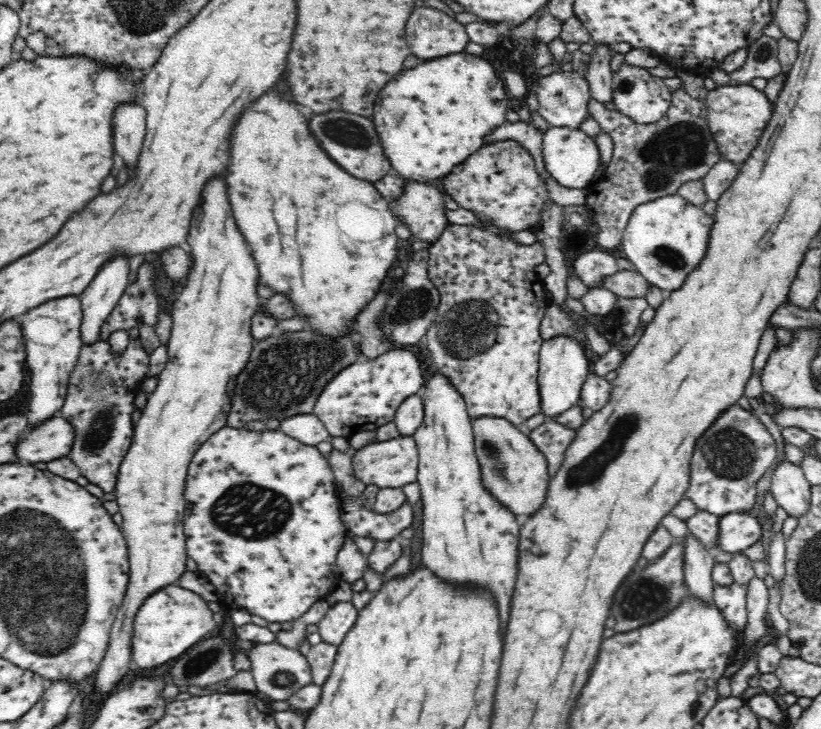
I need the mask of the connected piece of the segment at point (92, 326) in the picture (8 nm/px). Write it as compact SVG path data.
M116 253L112 255L96 273L92 282L79 294L83 307L82 342L91 345L99 340L101 324L119 304L130 276L130 255Z

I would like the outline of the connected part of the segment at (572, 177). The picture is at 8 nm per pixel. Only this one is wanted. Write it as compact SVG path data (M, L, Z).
M550 126L544 133L542 151L544 151L543 159L547 172L565 190L588 187L601 165L600 148L595 137L588 135L588 132L582 130L581 127Z

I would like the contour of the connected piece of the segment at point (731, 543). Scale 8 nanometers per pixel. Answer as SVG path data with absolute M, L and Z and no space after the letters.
M731 513L722 516L719 520L714 556L717 556L719 551L732 555L747 550L762 538L761 525L757 518L750 514Z

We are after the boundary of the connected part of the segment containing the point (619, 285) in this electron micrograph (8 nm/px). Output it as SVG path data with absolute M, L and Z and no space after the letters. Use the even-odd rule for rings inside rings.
M619 270L602 282L604 288L622 298L646 298L653 284L638 270Z

